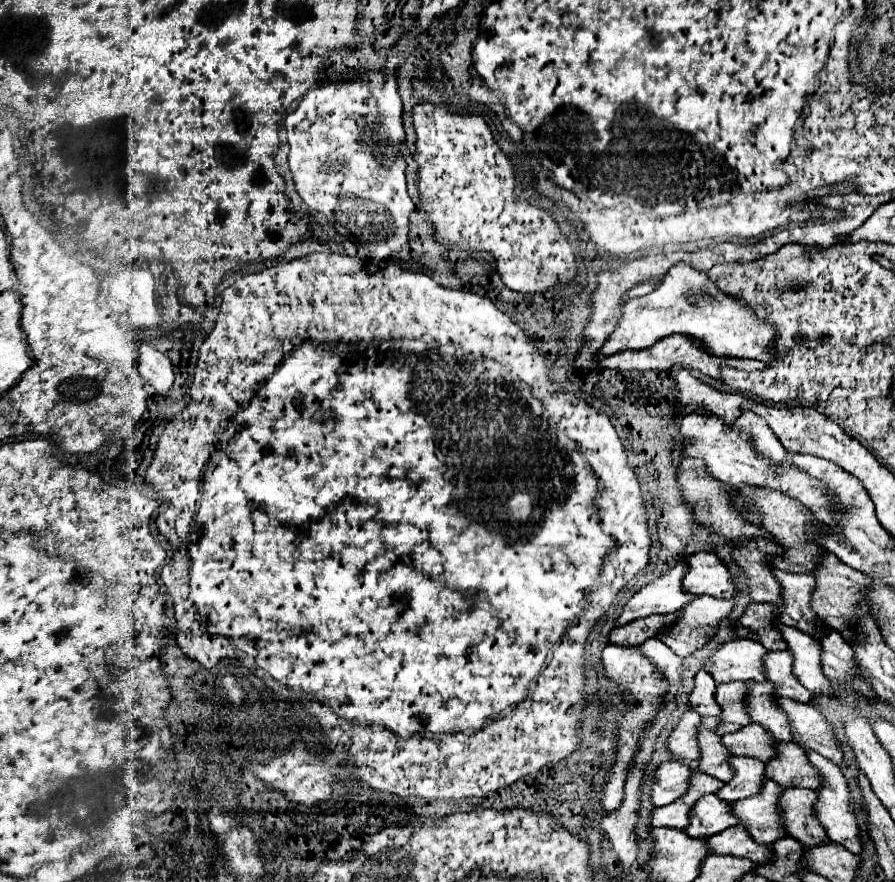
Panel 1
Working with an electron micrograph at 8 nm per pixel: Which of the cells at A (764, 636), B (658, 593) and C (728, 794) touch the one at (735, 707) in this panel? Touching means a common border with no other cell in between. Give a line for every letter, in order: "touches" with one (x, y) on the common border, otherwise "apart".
A: apart
B: apart
C: apart

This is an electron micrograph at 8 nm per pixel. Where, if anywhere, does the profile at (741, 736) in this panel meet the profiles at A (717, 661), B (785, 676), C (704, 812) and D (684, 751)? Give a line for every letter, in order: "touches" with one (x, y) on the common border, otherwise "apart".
A: apart
B: apart
C: apart
D: apart

